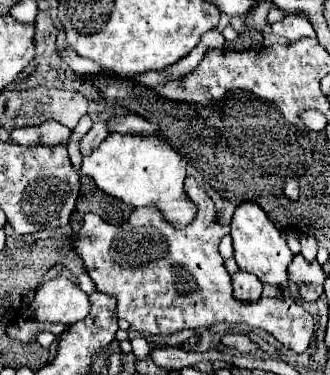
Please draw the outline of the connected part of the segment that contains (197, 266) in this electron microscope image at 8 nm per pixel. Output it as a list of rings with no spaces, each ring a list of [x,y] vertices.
[[[194,177],[184,179],[184,193],[192,195],[192,203],[196,205],[196,215],[192,223],[186,227],[172,227],[160,209],[154,205],[134,209],[130,221],[126,225],[114,227],[102,217],[88,213],[84,217],[84,225],[76,237],[76,251],[82,255],[84,265],[96,289],[108,295],[114,295],[118,301],[118,317],[126,319],[132,329],[146,333],[146,335],[168,335],[182,329],[200,329],[212,323],[246,323],[254,329],[264,329],[266,333],[274,335],[284,347],[304,353],[310,345],[314,333],[314,319],[294,297],[260,297],[256,303],[234,299],[230,273],[224,267],[224,259],[218,251],[220,239],[228,233],[224,225],[218,223],[218,211],[212,199],[204,193],[204,189],[196,183]]]

